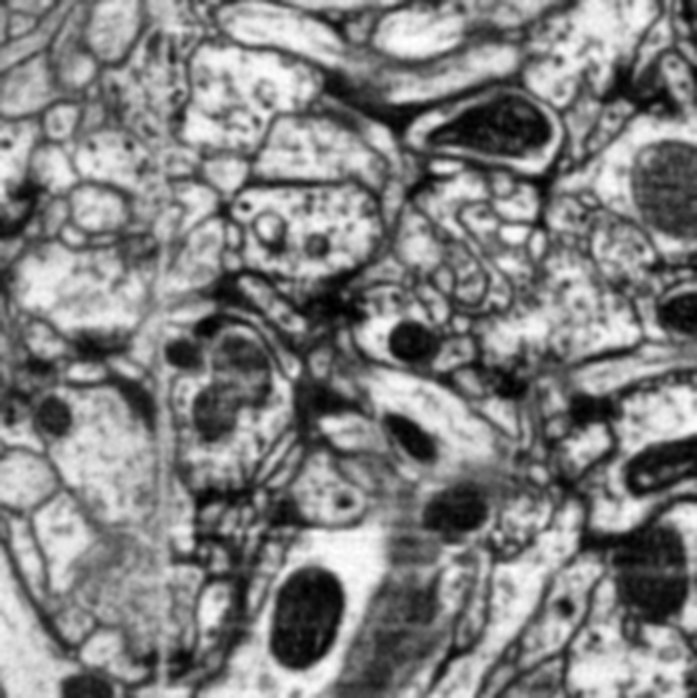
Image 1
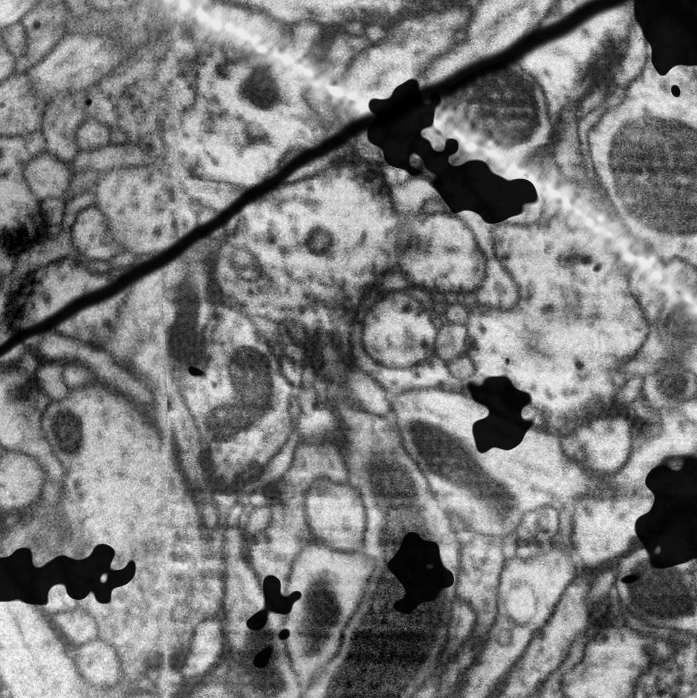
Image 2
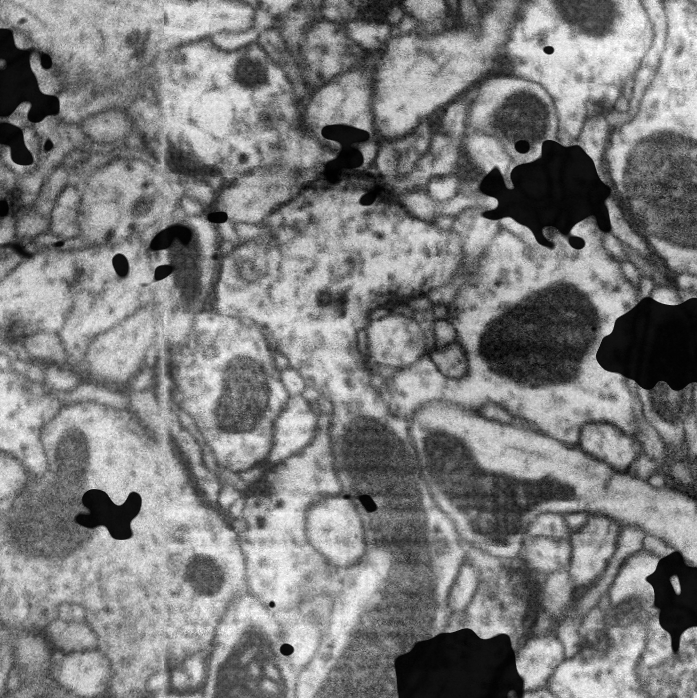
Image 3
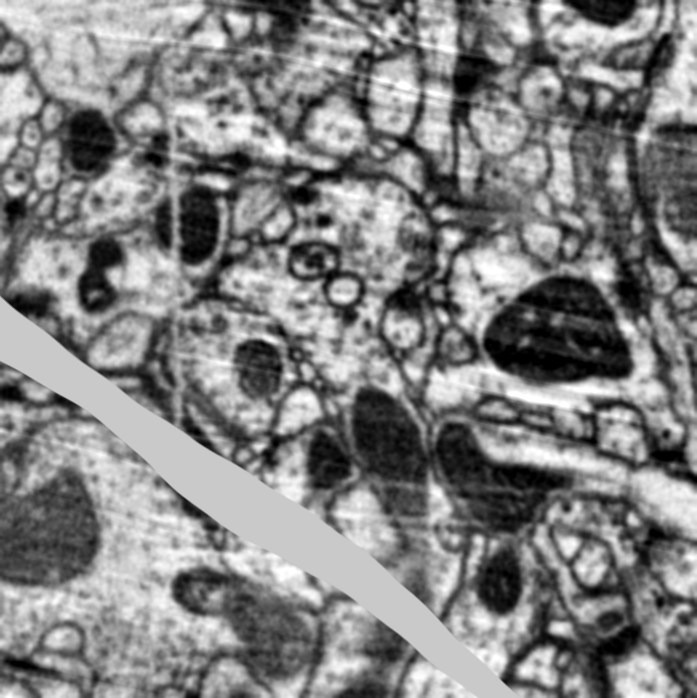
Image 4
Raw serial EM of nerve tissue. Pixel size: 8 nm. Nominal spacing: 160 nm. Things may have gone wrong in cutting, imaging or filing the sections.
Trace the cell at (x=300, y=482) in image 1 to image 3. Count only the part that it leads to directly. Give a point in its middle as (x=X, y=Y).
(x=335, y=528)

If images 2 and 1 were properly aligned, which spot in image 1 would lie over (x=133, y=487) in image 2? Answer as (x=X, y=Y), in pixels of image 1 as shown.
(x=129, y=487)

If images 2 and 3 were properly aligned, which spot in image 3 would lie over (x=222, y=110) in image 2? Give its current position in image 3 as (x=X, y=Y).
(x=209, y=94)

